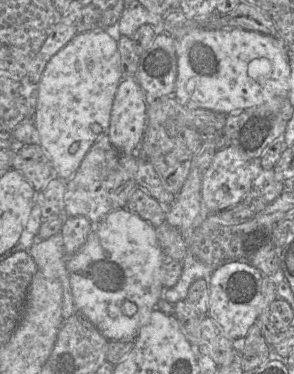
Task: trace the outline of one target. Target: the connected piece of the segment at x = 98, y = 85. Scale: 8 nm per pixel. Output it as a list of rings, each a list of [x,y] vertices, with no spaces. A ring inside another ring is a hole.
[[[112,29],[78,33],[48,61],[37,86],[33,123],[37,142],[49,155],[56,177],[70,179],[94,142],[108,133],[112,105],[121,80],[118,42]]]

